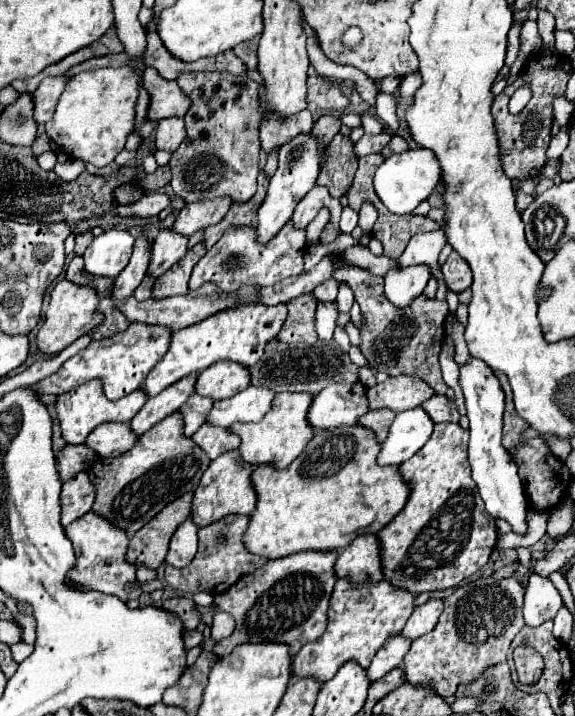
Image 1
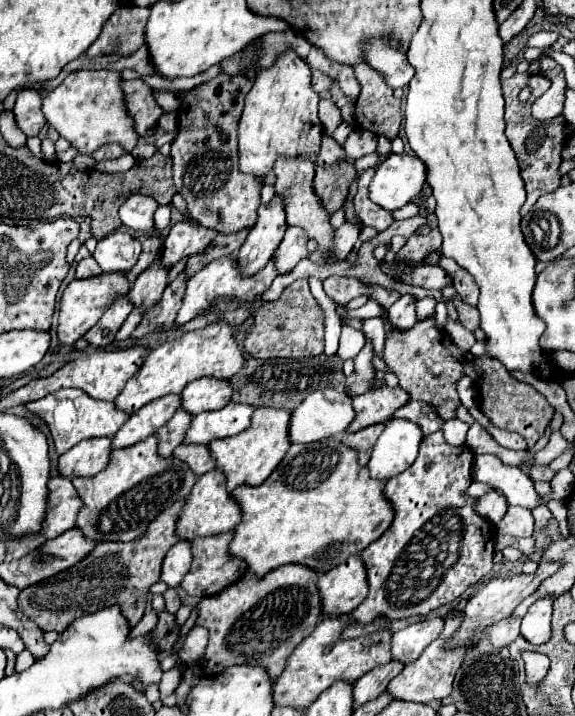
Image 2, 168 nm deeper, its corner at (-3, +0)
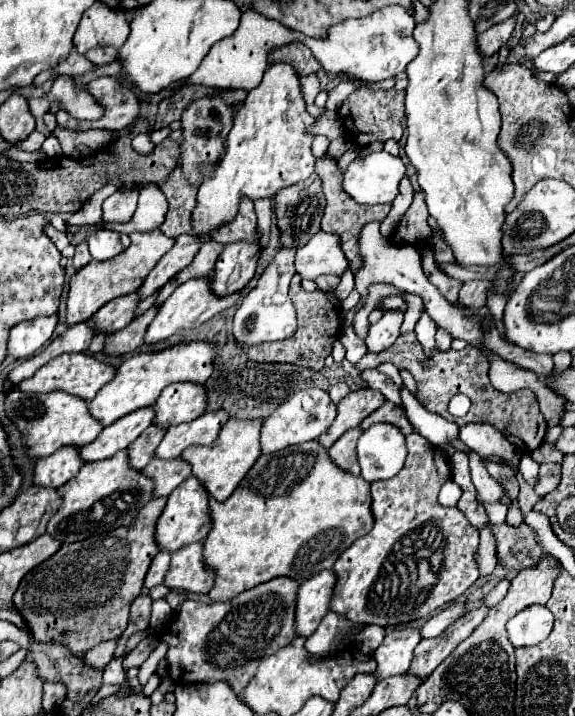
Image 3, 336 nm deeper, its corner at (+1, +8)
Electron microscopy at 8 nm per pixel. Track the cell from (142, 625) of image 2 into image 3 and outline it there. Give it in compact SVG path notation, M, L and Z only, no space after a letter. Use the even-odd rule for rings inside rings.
M109 639L105 643L99 643L97 647L93 647L89 653L85 653L85 663L91 667L105 667L115 653L119 639Z

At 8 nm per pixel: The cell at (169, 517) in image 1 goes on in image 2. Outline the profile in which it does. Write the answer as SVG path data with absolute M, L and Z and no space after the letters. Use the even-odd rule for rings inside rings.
M177 501L165 511L161 511L161 515L157 515L157 519L149 523L147 531L139 539L129 543L97 543L97 547L93 547L89 555L85 555L73 567L23 589L19 593L21 611L31 621L35 621L43 631L63 633L75 619L111 605L119 605L129 627L135 627L143 617L149 587L159 581L161 563L167 551L179 541L175 527L181 507L183 501Z

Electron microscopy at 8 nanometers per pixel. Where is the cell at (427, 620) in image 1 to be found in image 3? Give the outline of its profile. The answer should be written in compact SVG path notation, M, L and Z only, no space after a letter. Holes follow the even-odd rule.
M403 627L393 629L385 635L383 643L375 651L377 659L377 679L385 679L391 675L405 673L413 659L413 649L421 641L421 629L417 627Z

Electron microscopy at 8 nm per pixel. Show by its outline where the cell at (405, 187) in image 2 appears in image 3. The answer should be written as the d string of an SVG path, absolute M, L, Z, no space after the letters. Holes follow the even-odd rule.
M387 151L369 153L355 159L345 171L343 189L367 205L393 203L399 193L399 181L405 177L405 163Z

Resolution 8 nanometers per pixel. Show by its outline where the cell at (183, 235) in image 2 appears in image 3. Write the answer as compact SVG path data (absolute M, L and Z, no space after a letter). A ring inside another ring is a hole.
M191 233L179 235L171 251L167 251L147 275L147 279L139 287L139 295L143 295L145 299L157 289L161 289L173 275L177 275L181 269L185 269L193 261L199 247L201 247L201 239L197 239L197 235L191 235Z

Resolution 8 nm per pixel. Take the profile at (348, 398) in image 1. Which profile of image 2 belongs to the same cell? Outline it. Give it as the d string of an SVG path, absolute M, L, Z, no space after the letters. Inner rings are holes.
M335 389L313 391L291 413L289 441L291 443L313 443L313 441L319 441L319 439L327 439L335 433L343 433L347 429L347 425L353 421L353 415L355 415L355 411L353 411L351 399L345 393L335 391Z

